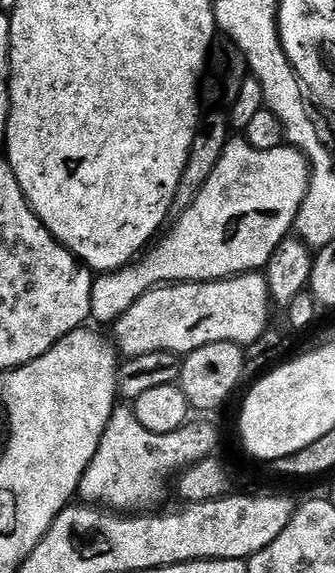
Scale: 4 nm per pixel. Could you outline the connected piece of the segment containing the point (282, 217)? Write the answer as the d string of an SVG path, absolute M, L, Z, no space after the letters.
M246 139L228 140L217 163L217 171L209 175L209 183L201 187L193 207L174 218L173 224L166 230L167 235L158 240L159 247L149 257L144 256L122 269L104 273L92 280L91 317L110 326L118 317L125 315L125 311L129 311L129 307L133 307L141 295L160 285L188 281L226 281L241 273L266 270L273 251L277 251L282 241L288 240L290 233L287 232L295 229L295 220L310 184L311 166L298 149L284 144L273 151L257 151L257 147L250 145Z

